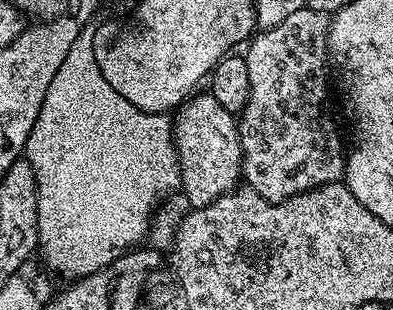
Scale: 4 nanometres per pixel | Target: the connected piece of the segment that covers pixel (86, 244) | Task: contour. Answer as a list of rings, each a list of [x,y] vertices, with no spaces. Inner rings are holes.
[[[81,29],[74,45],[70,45],[70,53],[62,60],[62,66],[58,73],[54,73],[54,81],[50,81],[50,89],[46,89],[46,97],[38,109],[38,117],[34,121],[34,129],[30,129],[30,137],[26,137],[23,158],[28,160],[30,169],[34,169],[36,178],[36,200],[38,201],[38,229],[36,237],[38,240],[38,255],[44,258],[44,263],[49,267],[49,272],[57,271],[60,275],[65,275],[65,280],[75,281],[84,279],[90,273],[98,273],[106,265],[110,265],[115,259],[128,254],[144,239],[144,234],[148,231],[148,222],[152,219],[152,210],[156,207],[156,202],[163,195],[174,192],[180,186],[180,164],[176,161],[176,143],[172,139],[172,119],[167,114],[155,115],[149,111],[138,109],[126,101],[106,81],[103,70],[92,69],[96,67],[94,61],[94,49],[92,48],[92,31]],[[58,91],[92,91],[92,103],[84,95],[56,95]]]

